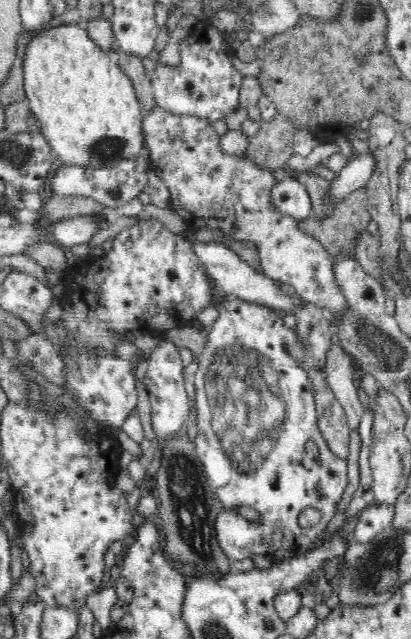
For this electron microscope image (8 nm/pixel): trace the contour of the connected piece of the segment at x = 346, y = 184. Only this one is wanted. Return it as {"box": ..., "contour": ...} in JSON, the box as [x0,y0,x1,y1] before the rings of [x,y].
{"box":[330,151,376,203],"contour":[[[372,151],[366,154],[356,155],[355,158],[346,164],[330,183],[330,196],[336,197],[336,202],[342,203],[344,197],[353,190],[366,187],[369,183],[372,172],[376,170],[376,155]]]}

